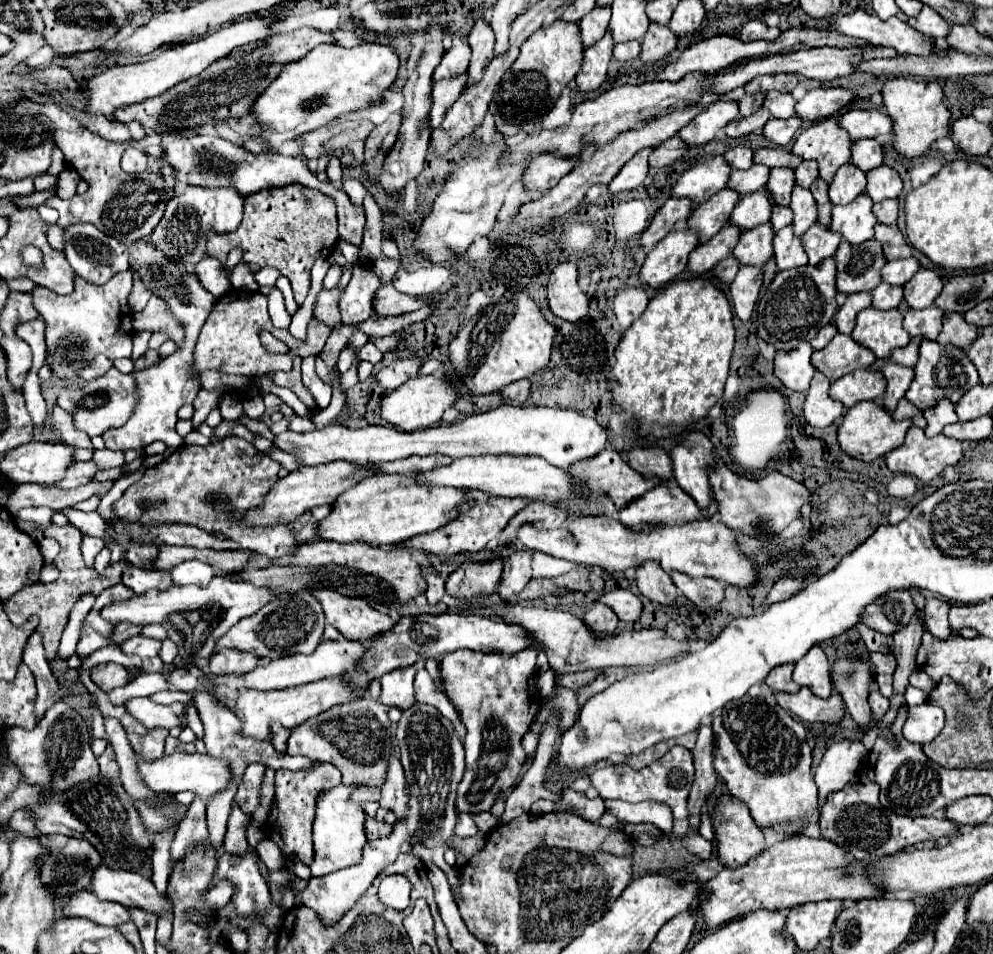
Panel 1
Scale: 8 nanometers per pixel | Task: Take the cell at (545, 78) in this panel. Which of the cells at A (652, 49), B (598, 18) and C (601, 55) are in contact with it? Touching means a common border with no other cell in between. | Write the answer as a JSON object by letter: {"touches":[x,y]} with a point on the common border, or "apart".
{"A":"apart","B":{"touches":[579,36]},"C":{"touches":[580,66]}}

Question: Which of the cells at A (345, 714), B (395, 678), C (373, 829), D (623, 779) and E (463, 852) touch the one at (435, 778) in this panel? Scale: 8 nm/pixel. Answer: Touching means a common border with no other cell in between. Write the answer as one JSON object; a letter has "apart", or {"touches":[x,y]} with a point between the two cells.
{"A":{"touches":[393,738]},"B":{"touches":[410,706]},"C":{"touches":[382,837]},"D":"apart","E":{"touches":[447,840]}}

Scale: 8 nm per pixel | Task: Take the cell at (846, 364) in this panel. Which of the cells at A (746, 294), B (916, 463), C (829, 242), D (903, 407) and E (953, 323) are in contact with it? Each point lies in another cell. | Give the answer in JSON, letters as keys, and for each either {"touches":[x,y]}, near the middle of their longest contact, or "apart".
{"A":"apart","B":"apart","C":"apart","D":"apart","E":"apart"}

